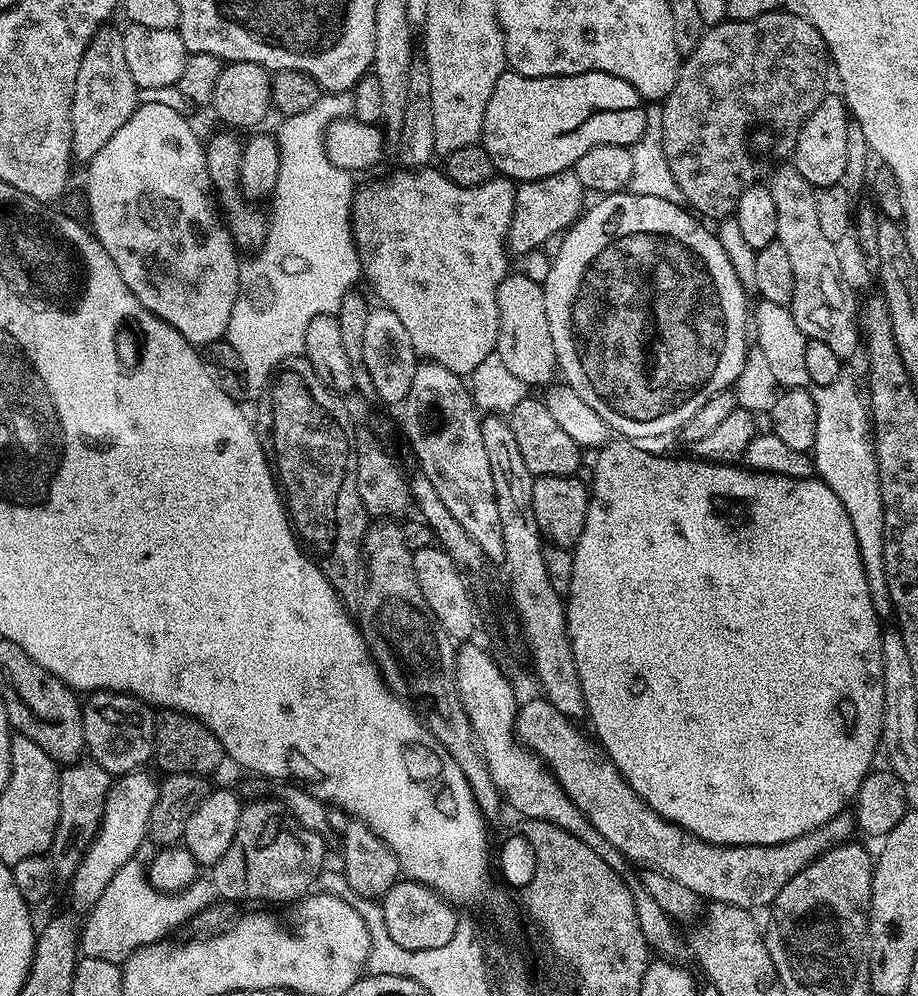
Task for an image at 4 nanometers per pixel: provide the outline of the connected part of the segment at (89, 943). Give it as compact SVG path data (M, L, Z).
M133 860L114 874L98 902L92 905L80 931L78 945L85 958L121 965L130 954L147 944L161 941L178 924L193 921L215 901L215 888L209 879L197 878L179 893L163 893L152 885L143 865Z

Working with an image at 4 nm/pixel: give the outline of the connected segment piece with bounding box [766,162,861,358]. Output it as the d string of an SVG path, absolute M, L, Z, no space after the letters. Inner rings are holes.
M781 163L775 171L771 173L772 181L768 180L766 185L772 192L774 209L777 211L775 240L786 249L790 267L794 269L794 298L790 305L794 322L805 338L826 342L826 346L830 346L830 350L834 350L834 354L841 358L852 356L858 352L861 343L857 320L858 300L844 289L837 245L826 238L822 230L818 230L816 189L806 182L806 178L802 178L802 174L798 174L791 163Z

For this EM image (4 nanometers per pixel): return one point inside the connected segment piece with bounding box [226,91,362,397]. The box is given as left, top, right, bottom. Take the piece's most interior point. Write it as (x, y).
(308, 262)

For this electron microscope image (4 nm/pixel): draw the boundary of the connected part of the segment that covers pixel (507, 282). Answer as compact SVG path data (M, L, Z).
M509 274L498 286L496 297L498 298L500 325L498 326L498 338L494 351L501 356L503 365L527 386L533 386L533 384L551 385L557 375L558 365L554 342L550 338L550 322L546 322L546 298L544 297L543 284L534 282L530 277L523 274L517 274L517 276Z

